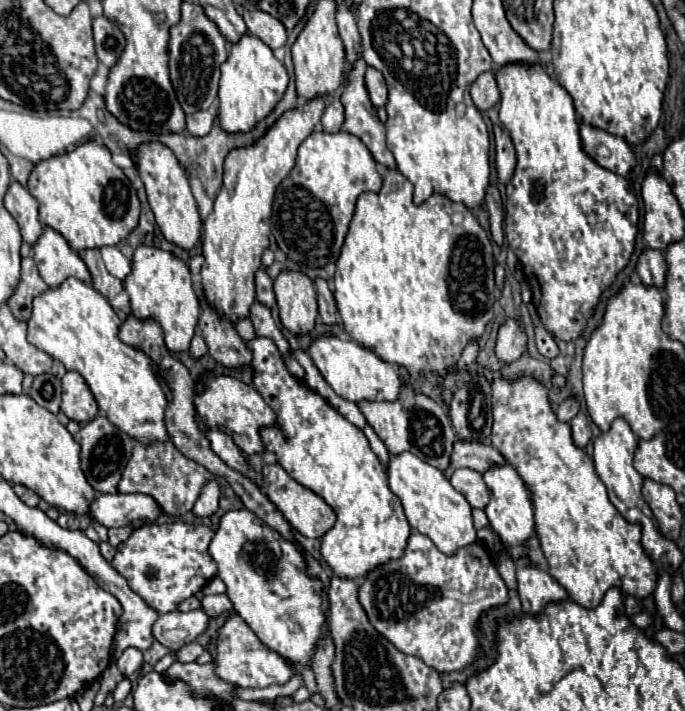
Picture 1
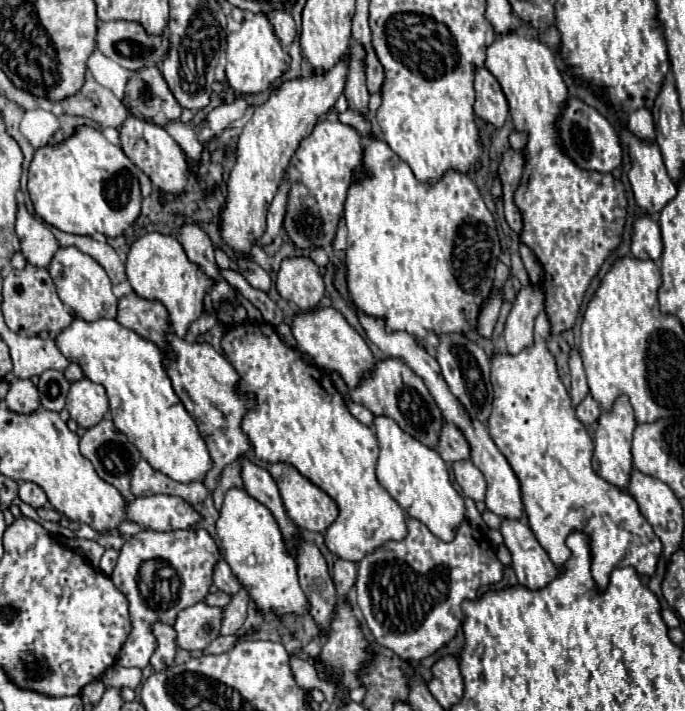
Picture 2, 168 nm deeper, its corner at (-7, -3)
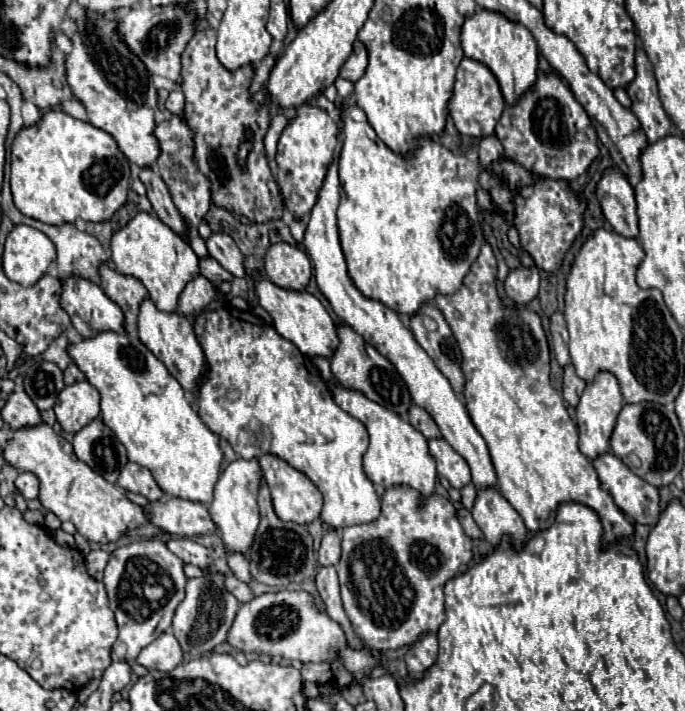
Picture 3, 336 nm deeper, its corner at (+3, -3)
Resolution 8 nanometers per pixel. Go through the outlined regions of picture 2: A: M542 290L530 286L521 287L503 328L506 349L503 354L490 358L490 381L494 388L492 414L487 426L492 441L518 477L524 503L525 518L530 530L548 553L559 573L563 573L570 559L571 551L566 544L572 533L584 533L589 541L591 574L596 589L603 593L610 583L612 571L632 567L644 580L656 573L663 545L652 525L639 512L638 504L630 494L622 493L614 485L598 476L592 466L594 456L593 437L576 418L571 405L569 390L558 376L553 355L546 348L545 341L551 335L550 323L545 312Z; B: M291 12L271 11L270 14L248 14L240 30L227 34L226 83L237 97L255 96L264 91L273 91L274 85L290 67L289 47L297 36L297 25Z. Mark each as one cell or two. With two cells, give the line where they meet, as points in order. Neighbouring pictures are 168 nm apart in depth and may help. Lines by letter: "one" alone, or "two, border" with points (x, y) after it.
A: two, border (544, 310), (535, 317), (533, 343), (516, 354), (505, 353)
B: two, border (267, 14), (266, 18), (273, 28), (273, 33), (280, 45), (287, 51)

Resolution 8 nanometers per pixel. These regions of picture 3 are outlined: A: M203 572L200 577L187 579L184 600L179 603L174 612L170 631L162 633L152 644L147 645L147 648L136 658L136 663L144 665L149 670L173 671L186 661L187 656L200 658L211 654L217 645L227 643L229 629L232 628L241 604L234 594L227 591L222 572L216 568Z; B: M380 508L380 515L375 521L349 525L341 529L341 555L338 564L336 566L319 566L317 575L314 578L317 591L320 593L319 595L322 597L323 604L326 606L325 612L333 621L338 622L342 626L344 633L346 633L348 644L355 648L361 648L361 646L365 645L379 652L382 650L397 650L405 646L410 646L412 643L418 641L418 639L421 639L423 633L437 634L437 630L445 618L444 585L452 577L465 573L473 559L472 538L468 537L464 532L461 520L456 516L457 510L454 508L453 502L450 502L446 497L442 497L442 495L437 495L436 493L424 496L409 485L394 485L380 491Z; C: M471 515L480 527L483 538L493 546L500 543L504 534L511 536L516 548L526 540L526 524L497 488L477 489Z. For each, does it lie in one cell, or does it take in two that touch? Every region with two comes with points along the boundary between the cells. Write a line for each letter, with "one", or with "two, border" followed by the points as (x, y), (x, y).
A: two, border (170, 631), (179, 644), (186, 656)
B: two, border (336, 566), (343, 611), (353, 633), (364, 644)
C: one

